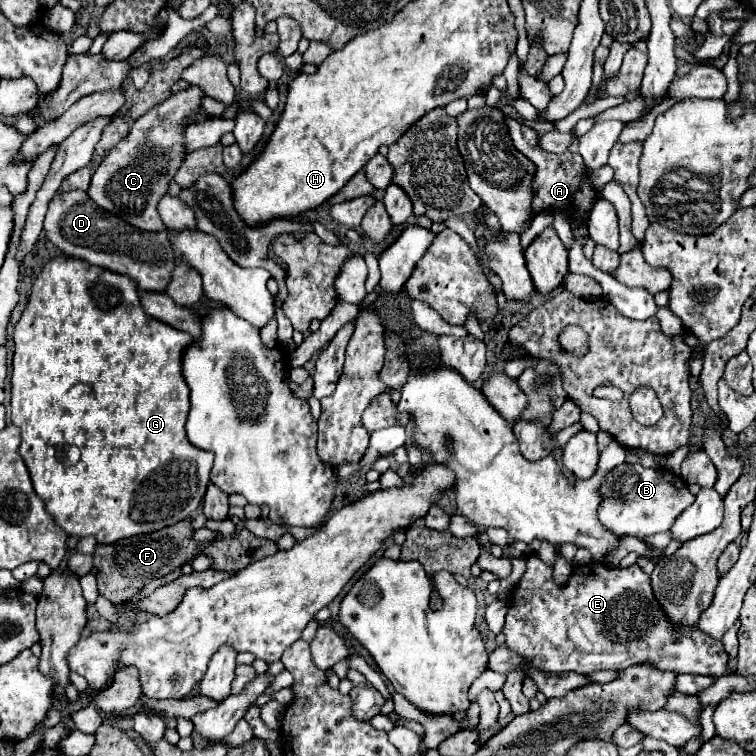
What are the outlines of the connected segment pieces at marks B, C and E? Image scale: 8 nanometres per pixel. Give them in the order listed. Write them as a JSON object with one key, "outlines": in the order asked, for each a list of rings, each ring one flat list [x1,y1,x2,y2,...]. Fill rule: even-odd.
{"outlines":[[[620,464,604,480,604,504,600,506,600,522,620,536,648,538,656,532,672,528,674,520,694,502,688,484,666,468,644,468,640,464]],[[188,86,186,90,172,94,168,100,140,116,130,128,128,136,124,136,124,140,120,140,120,144,116,144,116,148,112,148,96,168,88,196,98,206,120,216,136,228,148,232,166,230,160,214,156,212,156,204,160,196,168,192,172,176,184,162,184,128,190,124,190,116,202,112,204,96,206,94,200,86]],[[538,556,526,558,526,574,514,588,512,596,514,602,506,616,504,636,510,650,518,652,520,656,528,658,530,664,544,672,578,672,578,674,592,674,596,670,624,670,634,664,654,664,660,670,670,670,676,674,706,674,706,676,726,676,730,674,728,668,728,652,720,640,712,640,704,636,700,628,688,630,680,638,672,638,674,628,672,622,662,612,660,604,656,602,650,576,642,572,640,566,630,568,610,568,600,562,590,562,586,566,574,568,570,580,564,586,554,584,552,568,546,566]]]}

